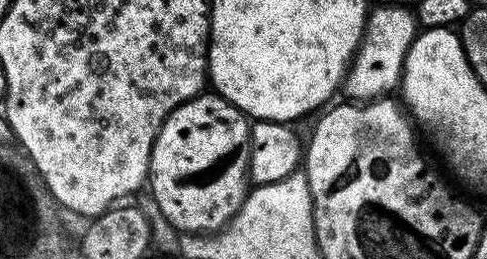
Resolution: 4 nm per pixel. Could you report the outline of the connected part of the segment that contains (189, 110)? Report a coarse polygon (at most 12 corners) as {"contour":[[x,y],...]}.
{"contour":[[216,94],[181,104],[151,150],[156,211],[213,234],[247,195],[251,124]]}

